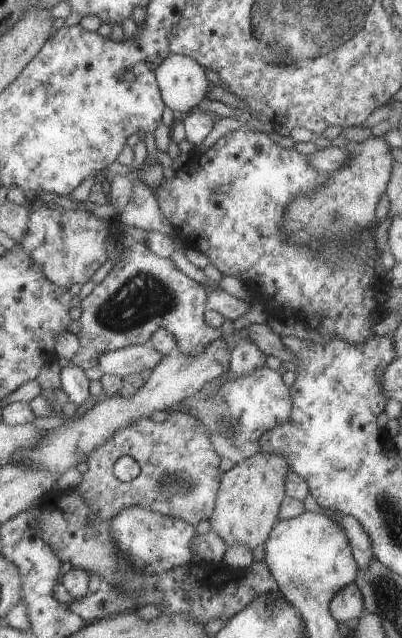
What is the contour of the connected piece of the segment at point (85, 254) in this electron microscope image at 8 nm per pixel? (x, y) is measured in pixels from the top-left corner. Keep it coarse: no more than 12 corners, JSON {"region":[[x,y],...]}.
{"region":[[31,206],[20,247],[57,287],[107,259],[105,223],[87,210]]}

